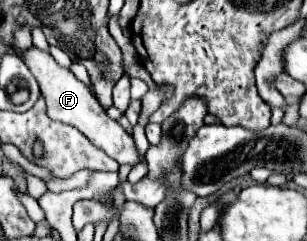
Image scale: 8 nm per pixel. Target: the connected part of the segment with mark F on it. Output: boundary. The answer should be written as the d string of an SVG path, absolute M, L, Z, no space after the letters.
M30 46L30 48L22 54L22 60L24 60L24 64L30 68L30 72L38 78L42 96L44 96L46 106L48 106L48 116L50 116L52 120L78 128L86 138L90 138L90 142L92 142L96 148L104 150L104 152L106 152L110 158L114 158L118 164L136 166L136 164L144 162L144 156L136 150L134 138L132 138L116 120L112 120L112 118L104 112L104 108L98 104L98 100L94 98L94 94L90 92L90 88L88 88L84 82L80 82L70 70L62 68L62 66L50 56L50 52L38 50L36 46Z

